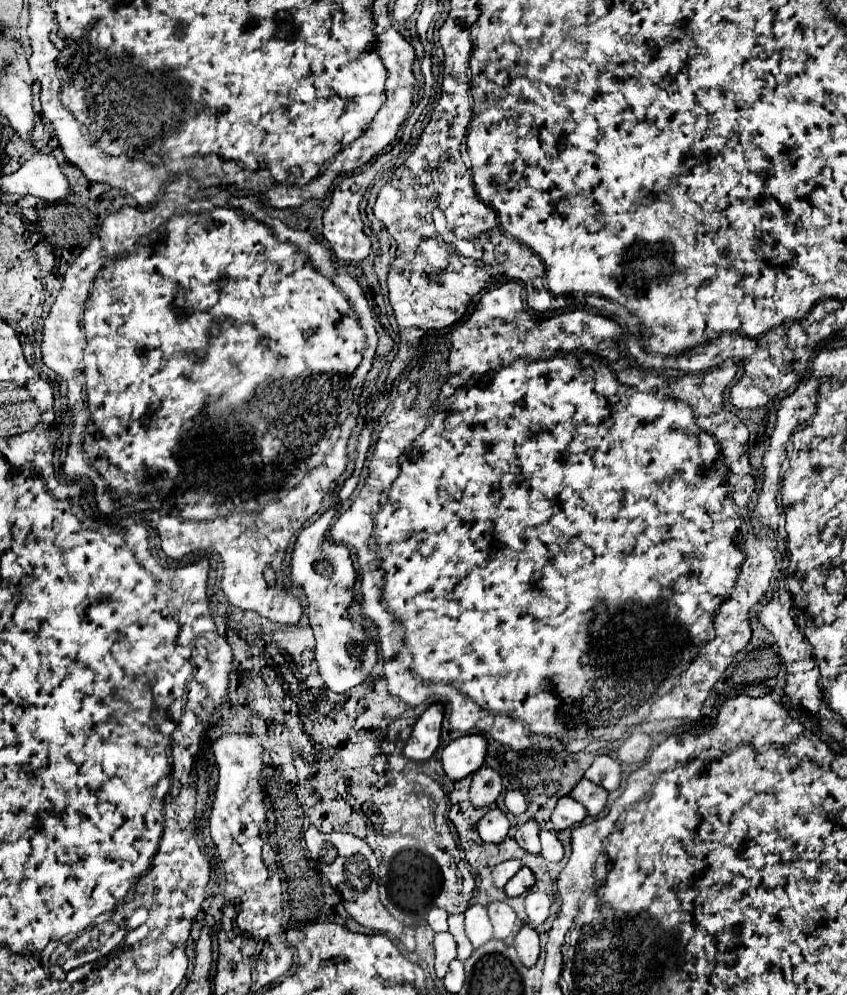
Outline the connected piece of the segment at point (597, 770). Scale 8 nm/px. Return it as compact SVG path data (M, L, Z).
M597 756L595 762L587 768L585 778L601 784L605 790L617 790L621 782L621 764L611 756Z

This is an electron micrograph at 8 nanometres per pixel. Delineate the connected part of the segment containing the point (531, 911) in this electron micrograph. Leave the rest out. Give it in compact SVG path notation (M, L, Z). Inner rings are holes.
M527 892L525 898L525 906L527 906L527 916L529 922L533 926L539 926L547 920L547 916L551 914L551 898L545 892Z

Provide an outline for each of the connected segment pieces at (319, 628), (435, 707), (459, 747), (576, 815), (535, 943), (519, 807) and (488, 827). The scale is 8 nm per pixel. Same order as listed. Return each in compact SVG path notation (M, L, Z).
M333 510L325 512L319 520L315 520L299 534L293 550L291 578L297 586L301 586L309 602L309 622L317 640L315 662L319 664L321 678L329 690L344 693L369 676L377 662L377 644L375 640L369 640L371 636L359 622L353 622L349 618L349 606L355 600L353 586L357 580L357 572L353 568L349 548L327 540L331 518Z
M431 704L417 720L403 754L415 762L429 760L439 746L441 720L443 720L443 704Z
M467 734L457 740L453 740L445 750L443 756L443 768L445 774L451 780L461 780L473 772L477 772L487 754L487 740L481 734Z
M563 796L563 798L559 798L559 802L553 810L551 822L553 822L553 828L557 832L561 832L575 824L581 824L585 820L585 816L587 816L587 810L579 802L575 802L571 796Z
M521 926L521 930L515 936L515 950L517 956L525 966L533 966L539 956L539 936L531 926Z
M509 790L505 794L505 806L511 814L521 814L527 810L527 800L519 790Z
M491 808L477 824L479 828L479 836L485 842L493 842L499 844L507 838L507 830L509 830L509 820L505 816L505 812L501 812L499 808Z

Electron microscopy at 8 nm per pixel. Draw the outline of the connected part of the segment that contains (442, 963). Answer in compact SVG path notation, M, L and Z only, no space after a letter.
M441 932L441 934L435 934L435 952L437 952L437 958L435 958L435 972L439 978L443 978L447 974L447 968L449 968L449 962L457 956L457 944L453 940L453 936L449 932Z

